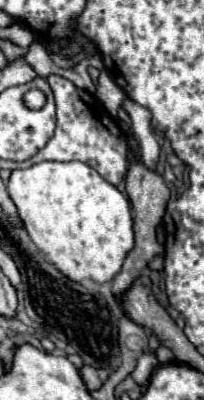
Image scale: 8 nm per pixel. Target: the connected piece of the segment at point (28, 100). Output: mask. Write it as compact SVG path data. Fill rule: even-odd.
M32 89L24 95L24 103L26 107L32 110L39 110L44 106L46 97L43 92Z

